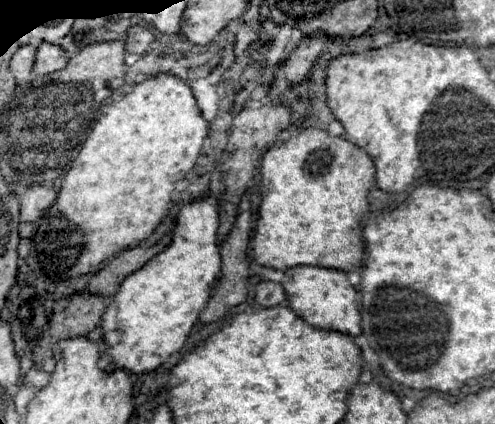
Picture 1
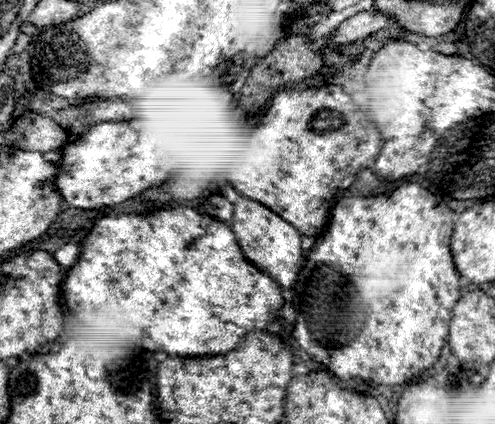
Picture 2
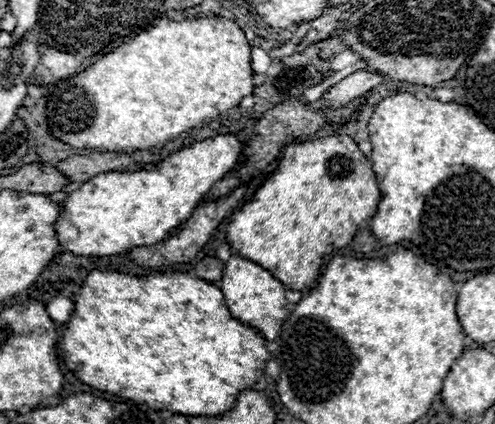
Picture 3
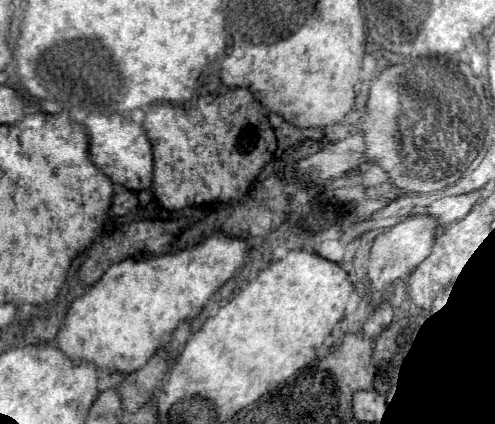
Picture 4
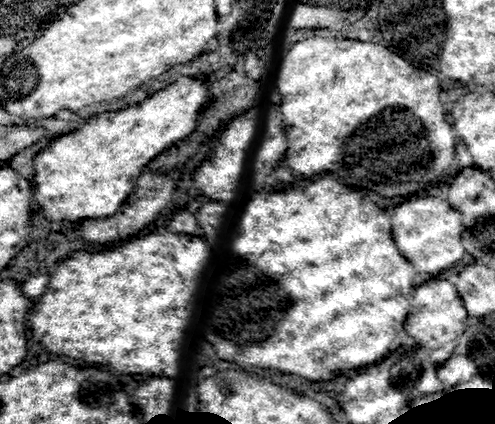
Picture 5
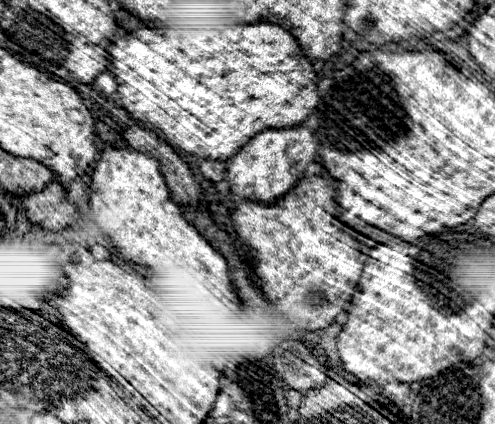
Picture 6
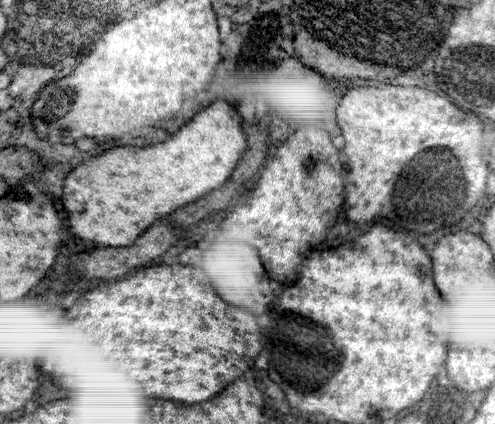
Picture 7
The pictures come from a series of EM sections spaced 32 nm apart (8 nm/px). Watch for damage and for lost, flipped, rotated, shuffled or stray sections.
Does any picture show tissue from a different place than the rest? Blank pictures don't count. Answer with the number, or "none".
none

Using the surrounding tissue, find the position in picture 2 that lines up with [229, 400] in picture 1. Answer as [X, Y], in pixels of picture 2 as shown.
[133, 271]

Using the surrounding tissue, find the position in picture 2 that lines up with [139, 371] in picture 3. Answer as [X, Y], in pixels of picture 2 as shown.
[139, 308]

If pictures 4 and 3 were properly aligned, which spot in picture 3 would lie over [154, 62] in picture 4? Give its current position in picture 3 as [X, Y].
[356, 305]

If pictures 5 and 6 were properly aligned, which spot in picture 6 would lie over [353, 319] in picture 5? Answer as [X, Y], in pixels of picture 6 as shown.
[465, 129]

